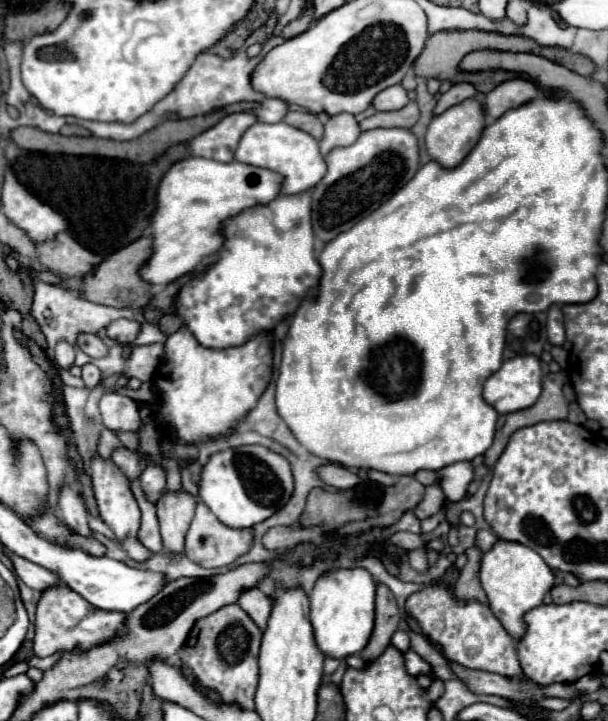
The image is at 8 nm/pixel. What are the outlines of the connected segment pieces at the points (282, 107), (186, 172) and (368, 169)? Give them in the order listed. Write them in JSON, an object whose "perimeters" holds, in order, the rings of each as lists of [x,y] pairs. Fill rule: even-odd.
{"perimeters":[[[[266,98],[266,100],[262,100],[262,102],[260,102],[254,110],[250,110],[250,112],[258,118],[258,122],[270,124],[270,122],[280,122],[280,120],[284,118],[286,110],[288,110],[286,102],[282,102],[282,100],[278,100],[278,98]]],[[[190,156],[190,158],[184,158],[176,164],[172,164],[170,170],[164,174],[164,178],[158,184],[158,204],[156,204],[154,216],[150,218],[152,254],[138,270],[142,280],[146,280],[152,286],[160,286],[160,284],[170,284],[170,282],[178,280],[180,276],[188,274],[190,270],[194,270],[204,258],[216,254],[218,248],[222,246],[222,234],[218,232],[220,224],[226,218],[234,216],[246,208],[252,208],[256,204],[268,204],[270,200],[278,198],[280,196],[280,180],[282,180],[282,176],[278,176],[272,170],[248,166],[242,162],[222,164],[216,160]]],[[[376,128],[362,132],[352,146],[334,148],[324,160],[328,172],[312,190],[312,226],[316,238],[324,244],[374,212],[420,168],[418,140],[404,128]]]]}

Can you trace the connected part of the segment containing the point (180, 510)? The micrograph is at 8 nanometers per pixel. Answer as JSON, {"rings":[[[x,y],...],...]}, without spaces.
{"rings":[[[184,490],[174,494],[168,492],[164,498],[158,500],[158,520],[160,520],[160,534],[162,534],[162,552],[166,556],[176,556],[184,552],[184,536],[188,532],[190,520],[194,518],[196,500],[186,494]]]}

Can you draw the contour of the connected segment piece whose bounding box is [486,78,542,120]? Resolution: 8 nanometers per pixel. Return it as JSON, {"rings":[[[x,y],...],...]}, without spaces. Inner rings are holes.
{"rings":[[[514,78],[486,94],[486,114],[492,120],[498,120],[510,108],[520,108],[522,104],[528,104],[530,100],[536,100],[540,96],[542,90],[536,84],[524,78]]]}

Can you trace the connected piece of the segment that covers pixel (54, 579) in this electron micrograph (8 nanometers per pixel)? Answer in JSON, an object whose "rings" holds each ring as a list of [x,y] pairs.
{"rings":[[[8,552],[8,556],[12,558],[14,570],[16,570],[16,574],[20,576],[20,580],[22,580],[26,586],[30,586],[30,588],[34,588],[34,590],[40,590],[40,592],[44,592],[46,588],[60,586],[58,576],[52,574],[50,570],[46,570],[46,568],[42,568],[42,566],[30,562],[30,560],[24,560],[24,558],[20,558],[20,556],[14,556],[14,554],[10,554],[10,552]]]}

